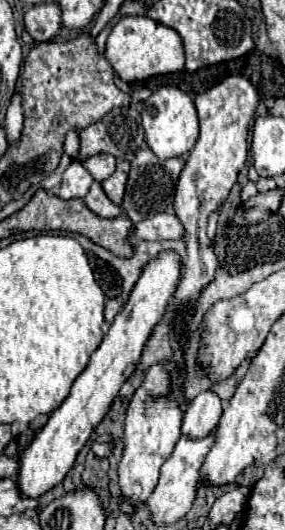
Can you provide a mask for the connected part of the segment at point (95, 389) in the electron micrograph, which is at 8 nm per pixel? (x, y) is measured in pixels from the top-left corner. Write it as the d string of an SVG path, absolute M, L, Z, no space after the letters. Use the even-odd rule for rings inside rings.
M163 251L155 257L141 273L135 289L131 291L129 301L119 311L115 321L111 323L109 333L105 335L99 349L91 355L83 373L75 379L69 397L49 415L49 421L35 433L35 439L25 447L19 457L17 471L17 489L21 497L39 499L45 491L59 485L67 471L73 467L77 453L83 449L85 441L91 437L93 429L107 415L113 397L121 389L121 385L129 379L135 365L139 363L141 349L151 335L157 321L163 317L167 303L171 301L177 283L181 277L179 255L173 251Z

